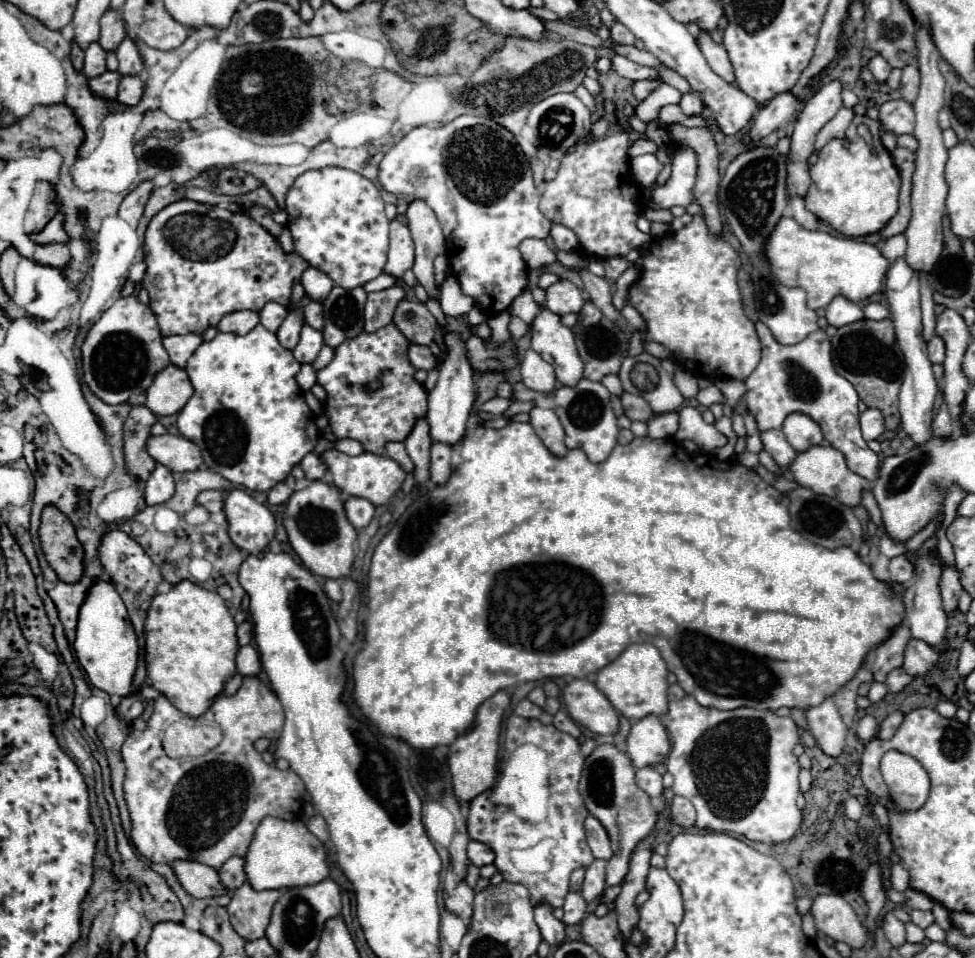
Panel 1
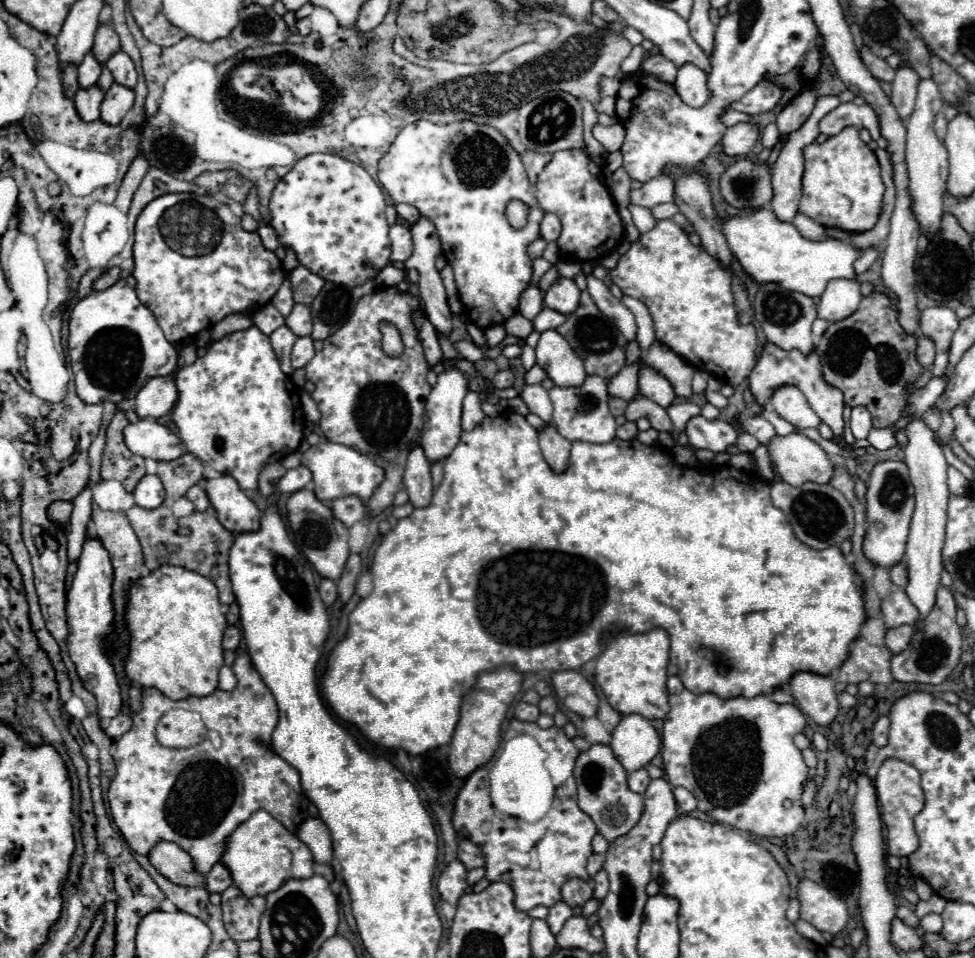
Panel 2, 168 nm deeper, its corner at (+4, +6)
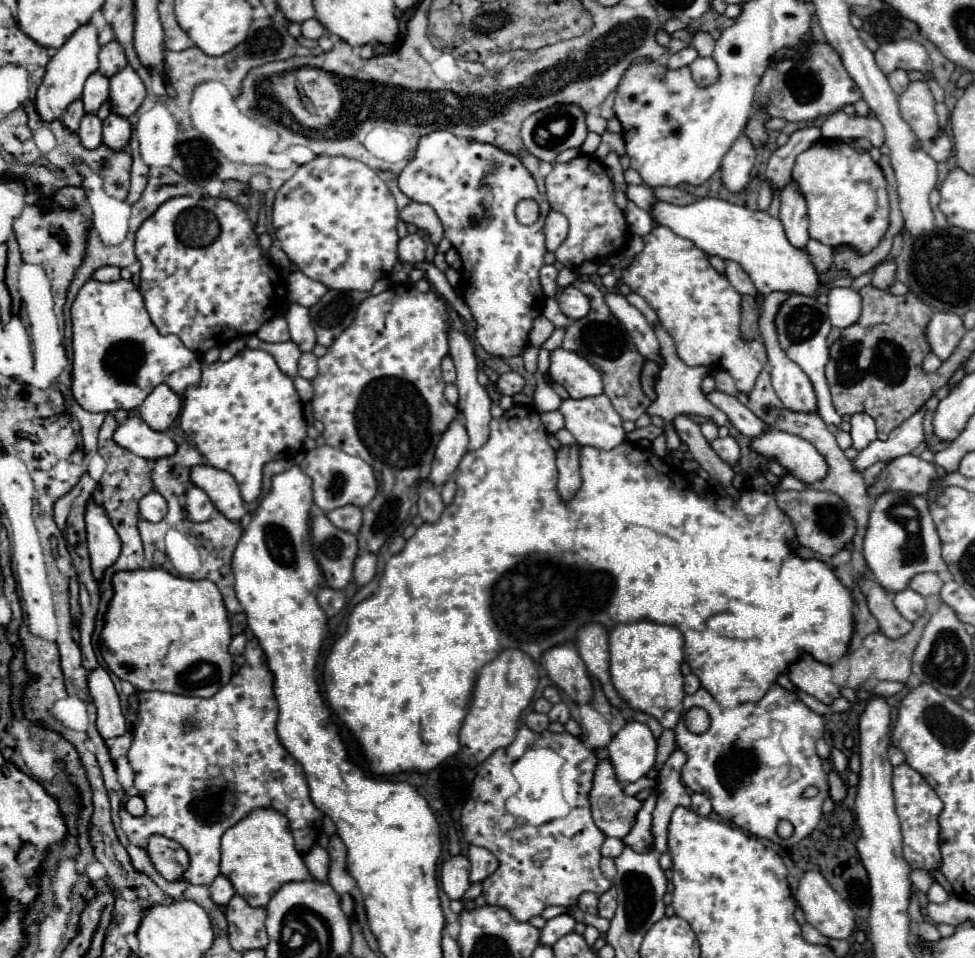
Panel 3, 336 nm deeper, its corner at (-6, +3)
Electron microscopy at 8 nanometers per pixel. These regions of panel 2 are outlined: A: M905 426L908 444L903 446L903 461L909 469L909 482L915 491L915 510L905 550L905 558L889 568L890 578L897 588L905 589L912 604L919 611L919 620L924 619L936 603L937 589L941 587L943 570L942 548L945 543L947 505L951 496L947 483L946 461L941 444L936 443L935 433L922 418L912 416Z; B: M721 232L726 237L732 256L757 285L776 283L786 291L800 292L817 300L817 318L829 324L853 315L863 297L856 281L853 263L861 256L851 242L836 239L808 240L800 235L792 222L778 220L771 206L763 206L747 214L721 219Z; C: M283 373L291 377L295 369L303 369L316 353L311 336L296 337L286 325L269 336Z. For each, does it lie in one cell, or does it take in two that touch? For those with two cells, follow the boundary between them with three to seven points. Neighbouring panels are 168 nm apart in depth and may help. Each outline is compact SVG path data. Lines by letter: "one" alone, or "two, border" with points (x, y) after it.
A: two, border (904, 559), (907, 564), (908, 579), (905, 588)
B: two, border (855, 278), (833, 278), (818, 299)
C: two, border (297, 338), (293, 342), (290, 351), (290, 363), (294, 369)

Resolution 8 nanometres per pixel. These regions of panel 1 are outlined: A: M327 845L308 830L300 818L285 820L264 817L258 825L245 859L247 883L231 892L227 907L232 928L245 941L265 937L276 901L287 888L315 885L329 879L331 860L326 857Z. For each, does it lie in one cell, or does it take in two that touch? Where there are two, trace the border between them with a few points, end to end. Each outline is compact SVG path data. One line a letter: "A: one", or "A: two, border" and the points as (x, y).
A: two, border (247, 882), (256, 890), (279, 888), (283, 891)

